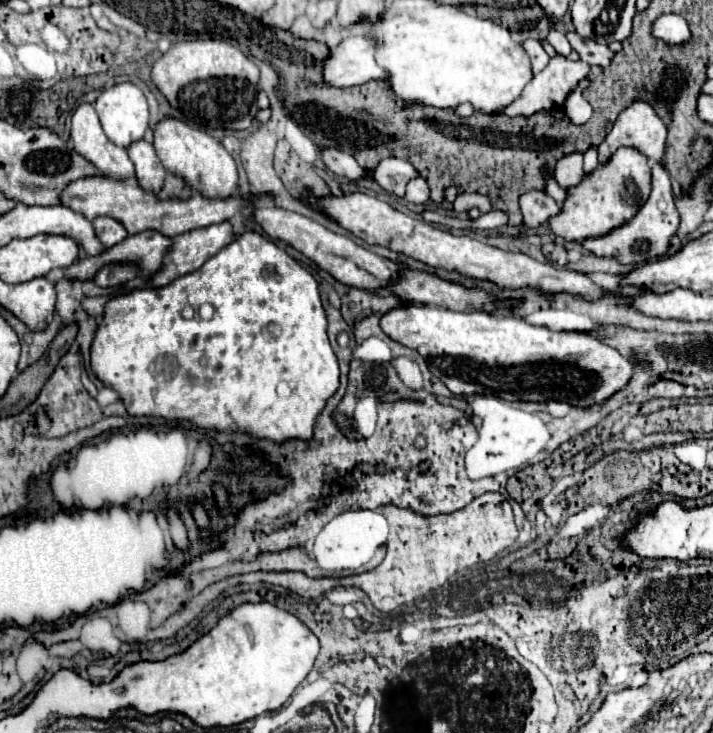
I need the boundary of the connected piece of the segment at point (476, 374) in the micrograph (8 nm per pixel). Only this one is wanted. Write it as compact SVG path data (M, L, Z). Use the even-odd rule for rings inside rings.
M406 304L390 310L380 320L382 330L396 342L418 350L430 366L430 372L440 378L456 396L498 396L506 402L568 402L578 408L604 404L616 392L628 386L634 364L620 356L616 348L596 340L584 332L554 332L542 326L532 326L518 316L492 318L488 312L454 312L426 304Z

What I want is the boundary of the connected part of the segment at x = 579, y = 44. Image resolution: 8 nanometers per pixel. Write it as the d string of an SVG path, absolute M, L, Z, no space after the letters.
M570 32L566 36L568 36L570 46L580 54L582 62L588 62L590 66L602 66L602 68L606 68L612 62L614 52L608 46L602 46L594 40L586 40L586 38L578 36L576 32Z

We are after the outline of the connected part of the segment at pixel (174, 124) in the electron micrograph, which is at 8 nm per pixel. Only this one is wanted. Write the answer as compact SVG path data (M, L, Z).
M166 118L154 130L154 146L164 168L190 184L192 192L212 196L212 200L226 200L228 196L238 194L238 170L234 158L216 138L204 130L190 128L186 122L180 122L176 118Z

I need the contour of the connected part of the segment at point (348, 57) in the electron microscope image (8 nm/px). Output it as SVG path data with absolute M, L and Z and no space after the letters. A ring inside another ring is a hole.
M362 32L348 36L346 40L342 40L342 44L336 50L332 50L332 56L324 62L324 82L344 88L344 86L364 84L368 80L384 80L388 72L380 72L380 66L374 60L374 50L376 50L376 40L372 40L372 36Z

